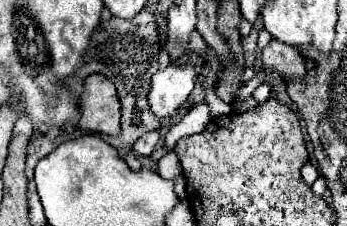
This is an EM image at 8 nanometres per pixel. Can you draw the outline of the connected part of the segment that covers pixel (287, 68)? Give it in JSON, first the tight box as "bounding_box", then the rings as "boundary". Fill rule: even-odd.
{"bounding_box":[261,40,307,80],"boundary":[[[271,40],[263,48],[263,58],[261,60],[263,60],[263,70],[267,70],[267,72],[275,70],[285,78],[301,80],[303,74],[307,72],[305,70],[305,60],[299,54],[299,50],[293,48],[293,46],[287,46],[279,40]]]}

